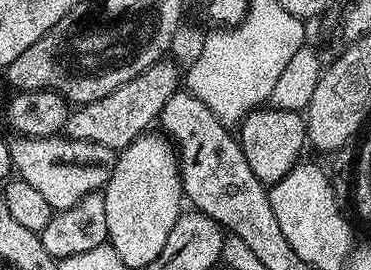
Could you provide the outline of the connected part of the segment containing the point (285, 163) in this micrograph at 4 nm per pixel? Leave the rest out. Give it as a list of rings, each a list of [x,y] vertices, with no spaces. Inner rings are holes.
[[[259,107],[253,109],[240,122],[240,144],[244,151],[244,159],[248,159],[248,167],[252,167],[252,175],[260,179],[267,187],[274,186],[284,179],[300,161],[302,148],[307,148],[306,118],[302,113],[291,109],[275,109]]]

